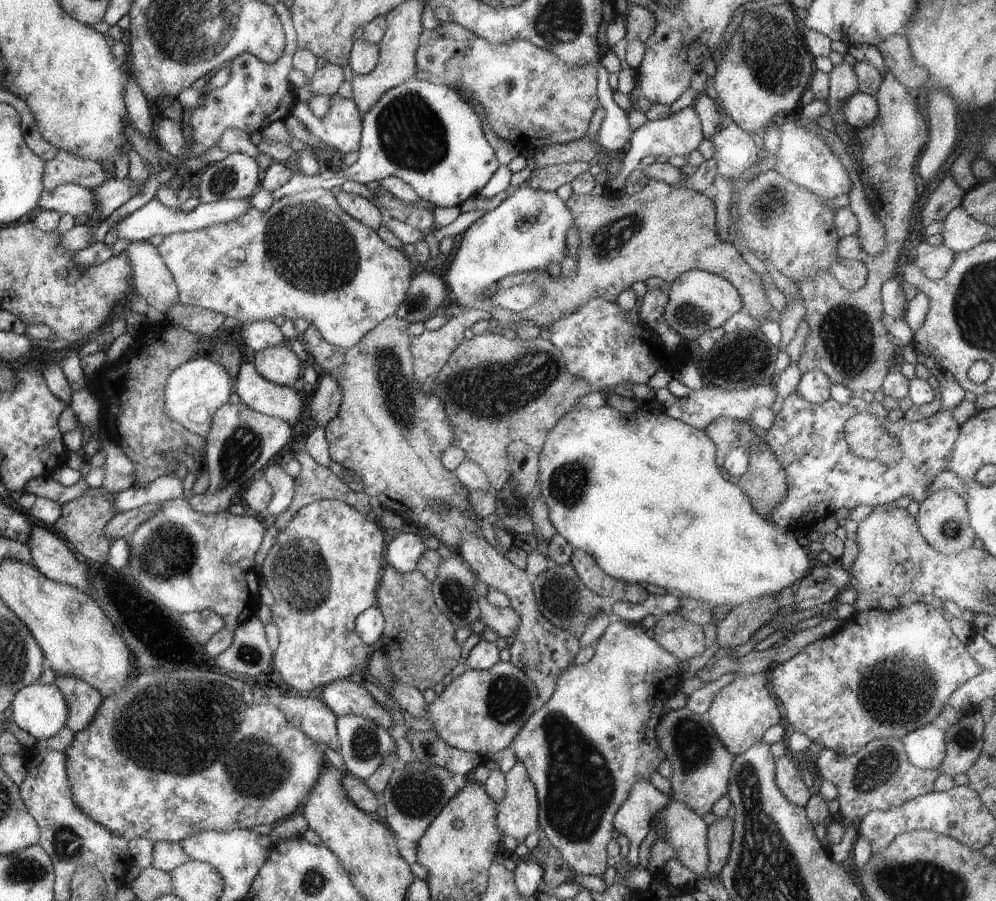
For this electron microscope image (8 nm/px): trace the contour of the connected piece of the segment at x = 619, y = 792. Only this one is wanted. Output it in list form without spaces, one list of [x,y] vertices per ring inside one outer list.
[[[624,621],[612,623],[601,634],[598,642],[593,646],[594,655],[586,664],[576,665],[574,662],[559,676],[556,692],[552,698],[545,702],[539,709],[536,709],[532,716],[525,721],[522,730],[516,735],[514,752],[517,760],[526,767],[529,779],[534,783],[537,790],[539,802],[539,828],[538,830],[546,835],[552,846],[560,852],[562,858],[569,864],[569,867],[576,874],[603,876],[608,868],[607,852],[608,843],[613,839],[614,832],[613,818],[618,809],[626,804],[629,792],[638,781],[650,781],[650,774],[656,772],[658,765],[665,759],[665,752],[662,750],[656,738],[656,727],[660,717],[664,714],[665,700],[681,689],[683,677],[678,668],[678,660],[673,654],[664,650],[652,637],[651,632],[641,624],[635,625]]]

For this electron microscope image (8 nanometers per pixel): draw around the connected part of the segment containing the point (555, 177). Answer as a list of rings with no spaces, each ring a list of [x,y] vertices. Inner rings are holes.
[[[575,162],[570,164],[550,165],[549,167],[536,167],[530,175],[530,178],[524,182],[533,189],[542,189],[545,191],[555,191],[563,184],[570,183],[577,179],[580,174],[588,173],[592,163]]]

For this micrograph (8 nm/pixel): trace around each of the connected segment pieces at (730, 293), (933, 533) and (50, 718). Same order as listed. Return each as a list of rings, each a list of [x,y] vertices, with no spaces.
[[[692,269],[669,285],[669,300],[663,308],[663,321],[684,341],[695,341],[703,332],[722,327],[742,307],[739,292],[729,280],[708,271]]]
[[[944,489],[928,495],[920,503],[917,518],[918,530],[934,550],[945,555],[956,554],[973,546],[975,535],[969,521],[967,502],[953,490]]]
[[[36,683],[19,690],[7,719],[39,741],[58,734],[68,715],[69,706],[60,688]]]

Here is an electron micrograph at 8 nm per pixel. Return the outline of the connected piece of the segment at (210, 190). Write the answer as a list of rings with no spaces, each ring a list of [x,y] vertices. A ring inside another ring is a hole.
[[[230,153],[215,163],[210,162],[202,173],[200,196],[202,203],[220,199],[249,199],[260,184],[258,164],[246,153]]]

